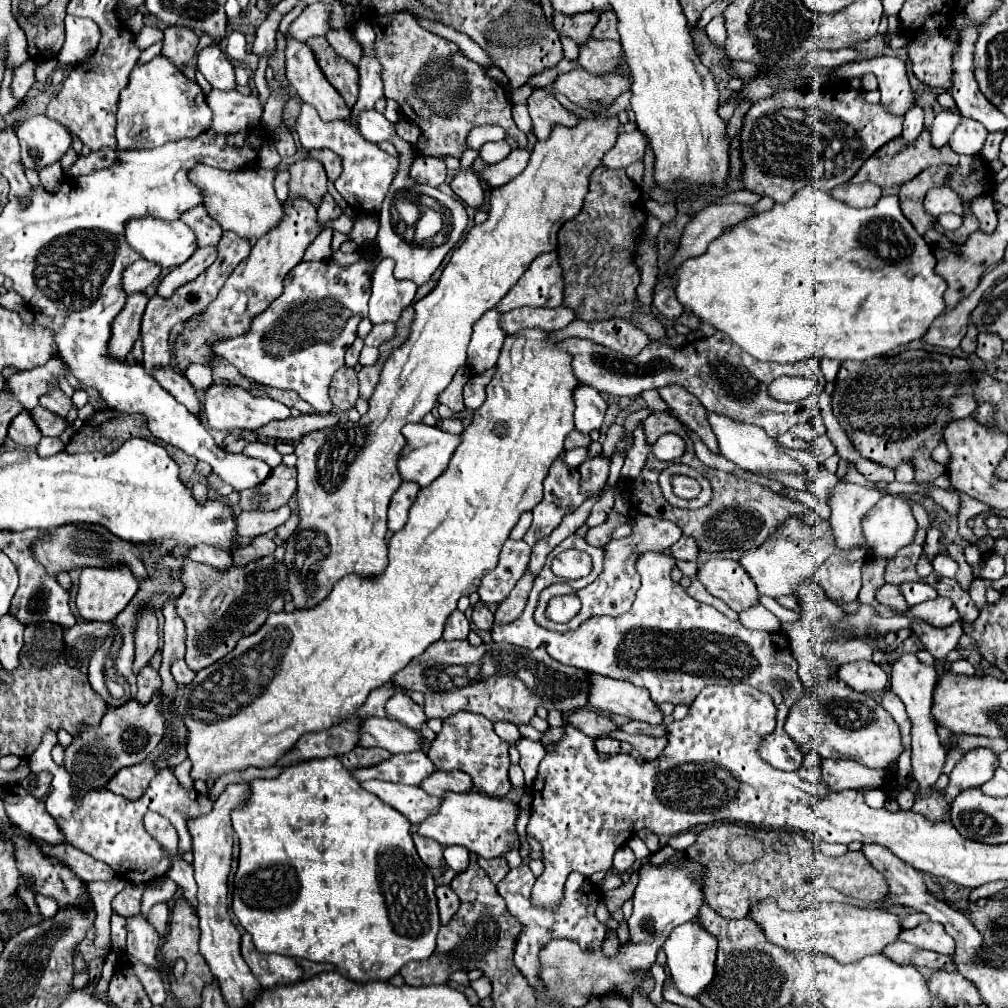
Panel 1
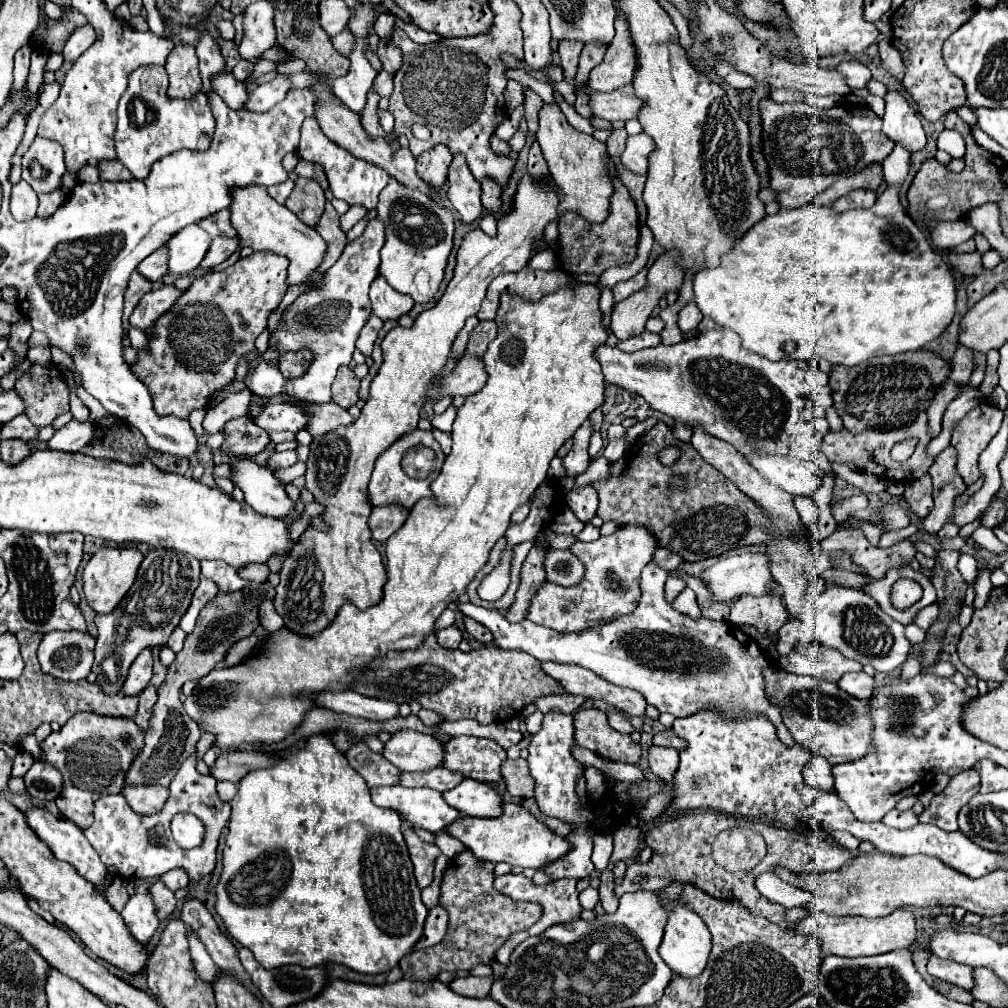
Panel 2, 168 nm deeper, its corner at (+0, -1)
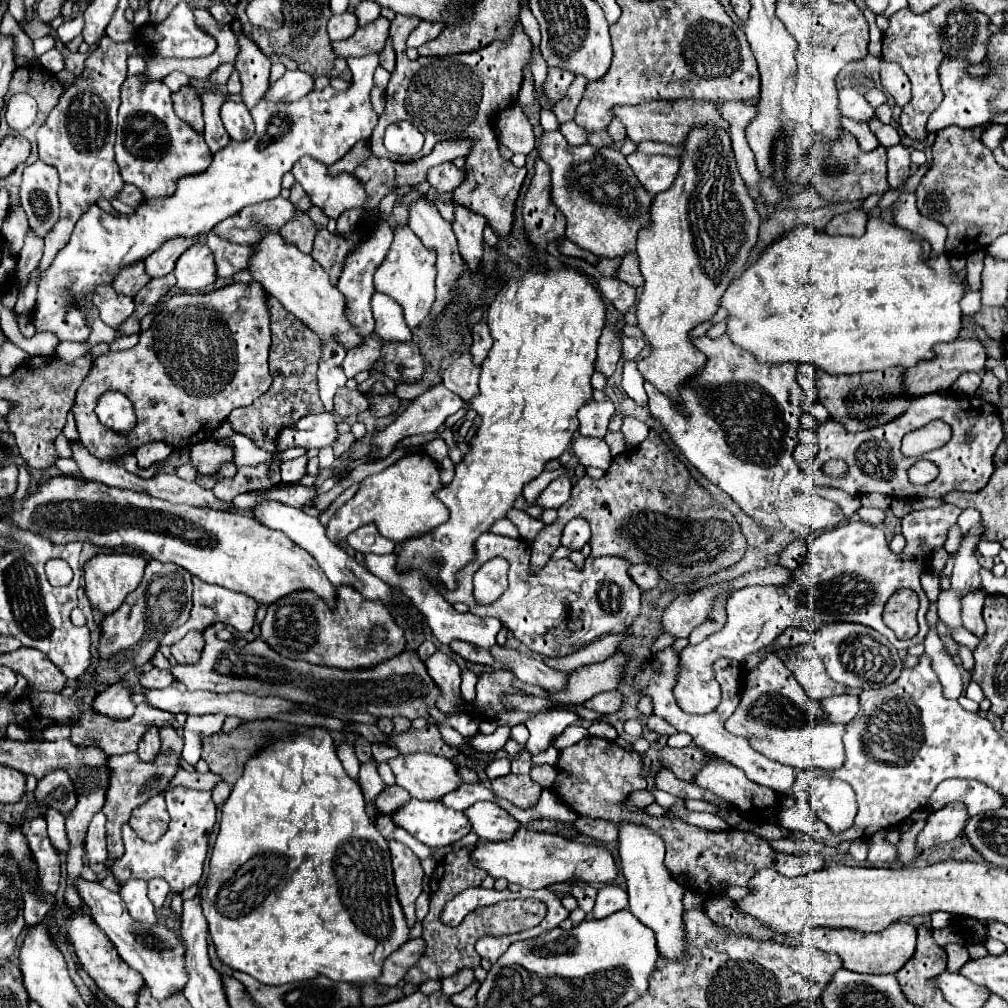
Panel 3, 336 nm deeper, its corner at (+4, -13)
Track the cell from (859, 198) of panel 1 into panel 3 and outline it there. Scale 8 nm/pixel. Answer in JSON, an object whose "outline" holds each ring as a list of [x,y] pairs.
{"outline":[[[852,209],[848,213],[834,215],[824,231],[828,235],[854,235],[854,237],[858,237],[866,231],[866,221],[868,221],[868,215],[862,209]]]}

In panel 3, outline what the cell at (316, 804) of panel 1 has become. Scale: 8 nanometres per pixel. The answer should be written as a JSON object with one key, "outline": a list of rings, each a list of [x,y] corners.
{"outline":[[[306,729],[304,735],[294,739],[284,739],[280,743],[266,745],[256,757],[248,761],[244,767],[244,775],[236,781],[228,801],[222,807],[220,819],[220,833],[212,851],[210,859],[210,873],[206,879],[206,887],[202,891],[202,911],[208,919],[210,937],[216,945],[218,957],[224,965],[236,971],[244,971],[258,979],[264,985],[286,985],[294,981],[314,979],[316,975],[324,975],[332,981],[346,981],[346,983],[368,983],[376,981],[382,973],[384,961],[404,945],[410,937],[410,927],[404,919],[404,911],[400,909],[400,901],[396,895],[394,875],[392,875],[392,857],[388,851],[388,841],[380,835],[372,819],[364,811],[364,795],[360,785],[352,781],[340,759],[336,757],[336,747],[328,731],[324,729]]]}

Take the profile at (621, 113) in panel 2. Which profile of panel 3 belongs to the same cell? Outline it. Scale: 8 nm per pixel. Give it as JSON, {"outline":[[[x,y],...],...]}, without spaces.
{"outline":[[[682,99],[682,101],[652,101],[632,107],[614,107],[614,117],[618,117],[626,129],[626,137],[634,143],[640,141],[664,141],[670,145],[680,145],[694,125],[706,125],[712,121],[714,127],[728,127],[726,121],[716,111],[716,101],[702,99]]]}

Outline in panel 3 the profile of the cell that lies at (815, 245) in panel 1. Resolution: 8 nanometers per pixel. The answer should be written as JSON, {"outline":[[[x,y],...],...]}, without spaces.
{"outline":[[[880,217],[870,219],[866,225],[866,233],[862,237],[850,237],[850,235],[828,235],[828,233],[816,233],[810,227],[796,227],[796,231],[788,231],[788,235],[782,235],[776,239],[776,243],[768,245],[758,257],[750,259],[746,269],[736,277],[724,297],[720,299],[720,307],[728,311],[726,317],[726,335],[736,343],[738,347],[744,347],[744,351],[756,355],[756,361],[760,363],[812,363],[820,367],[822,371],[830,375],[854,375],[854,373],[864,373],[864,371],[884,371],[888,367],[914,367],[920,359],[932,359],[932,347],[942,341],[954,341],[960,331],[960,319],[962,319],[962,309],[960,309],[960,299],[964,297],[964,287],[950,269],[950,263],[946,257],[932,259],[932,267],[924,263],[924,251],[922,251],[922,241],[912,233],[896,227]]]}

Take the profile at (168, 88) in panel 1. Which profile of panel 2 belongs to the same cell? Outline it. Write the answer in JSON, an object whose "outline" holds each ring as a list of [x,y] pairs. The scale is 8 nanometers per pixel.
{"outline":[[[144,65],[130,73],[128,89],[124,91],[118,105],[118,127],[116,127],[116,153],[134,179],[146,179],[154,161],[180,149],[206,151],[214,135],[214,117],[208,107],[206,95],[200,93],[196,99],[170,99],[166,95],[168,73],[164,67]]]}

